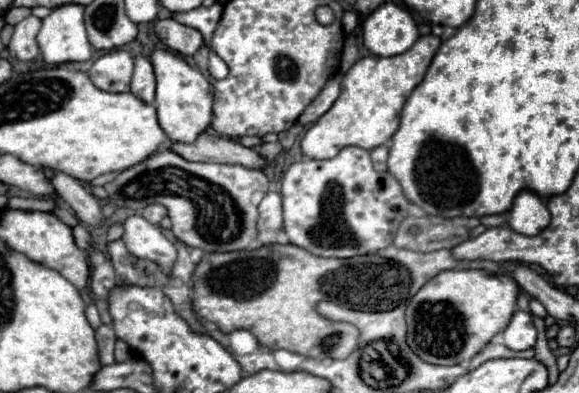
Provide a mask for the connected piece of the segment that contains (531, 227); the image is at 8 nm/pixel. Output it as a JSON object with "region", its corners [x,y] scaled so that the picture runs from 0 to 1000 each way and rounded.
{"region":[[[898,486],[881,532],[881,578],[902,598],[929,598],[950,567],[940,506],[922,486]]]}

